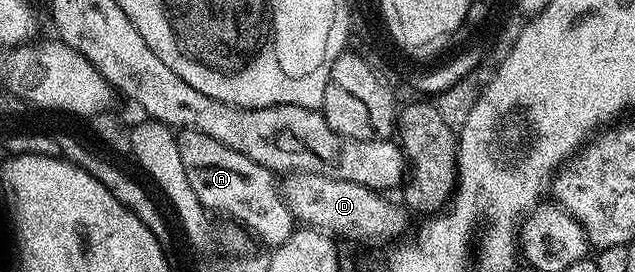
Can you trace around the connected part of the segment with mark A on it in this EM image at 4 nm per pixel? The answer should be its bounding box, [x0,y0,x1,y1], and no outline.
[177,129,295,247]

